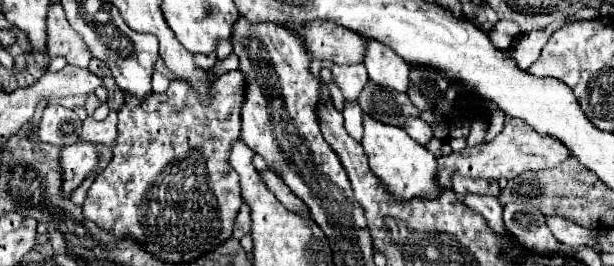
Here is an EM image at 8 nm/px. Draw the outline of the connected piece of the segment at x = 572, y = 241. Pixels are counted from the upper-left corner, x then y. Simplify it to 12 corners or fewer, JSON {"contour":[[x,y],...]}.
{"contour":[[546,217],[554,237],[570,245],[592,245],[596,231],[588,231],[562,217]]}

